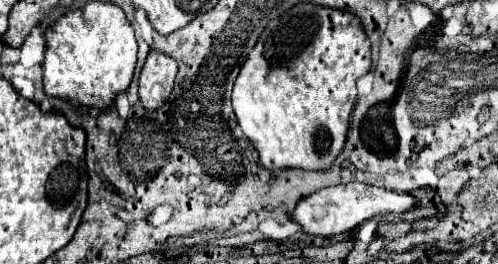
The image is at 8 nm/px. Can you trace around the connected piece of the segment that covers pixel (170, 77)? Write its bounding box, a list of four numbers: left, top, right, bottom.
[139,50,177,110]

